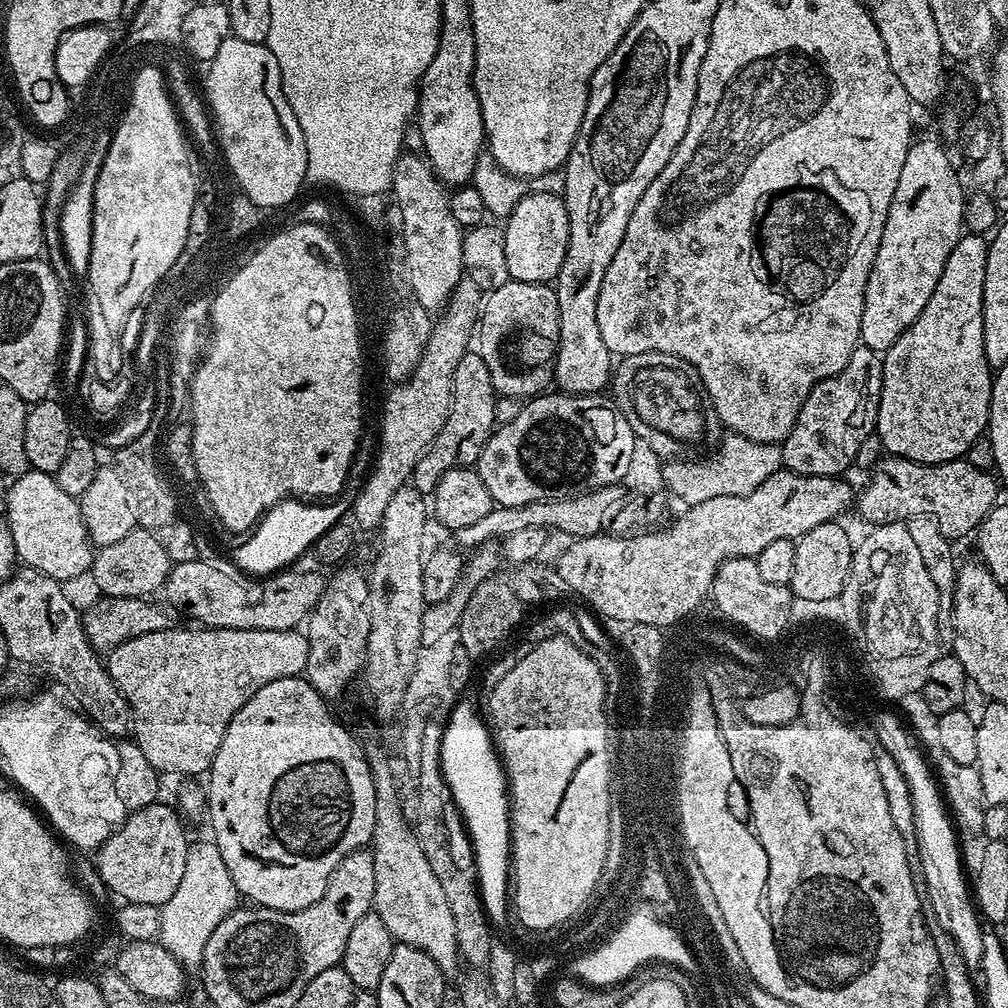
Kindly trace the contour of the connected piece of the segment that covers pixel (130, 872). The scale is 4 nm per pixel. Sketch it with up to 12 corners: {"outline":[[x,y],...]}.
{"outline":[[165,802],[137,808],[94,856],[105,889],[161,906],[190,836]]}

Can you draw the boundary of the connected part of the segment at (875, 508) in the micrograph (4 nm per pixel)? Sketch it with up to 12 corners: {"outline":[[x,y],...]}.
{"outline":[[967,458],[881,459],[858,492],[869,525],[911,516],[949,542],[998,503]]}

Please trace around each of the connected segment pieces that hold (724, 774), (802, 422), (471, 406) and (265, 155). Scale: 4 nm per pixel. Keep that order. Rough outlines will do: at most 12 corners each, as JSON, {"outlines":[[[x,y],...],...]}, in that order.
{"outlines":[[[718,718],[686,733],[684,829],[747,979],[790,1002],[766,850],[732,813]],[[858,346],[782,442],[800,476],[845,475],[875,433],[884,362]],[[479,351],[458,362],[446,426],[418,458],[411,487],[432,494],[475,465],[497,427],[498,393]],[[229,35],[202,92],[263,210],[306,184],[302,126],[267,43]]]}

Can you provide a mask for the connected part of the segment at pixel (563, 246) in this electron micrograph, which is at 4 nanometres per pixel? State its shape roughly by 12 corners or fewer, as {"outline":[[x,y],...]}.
{"outline":[[529,191],[502,227],[511,279],[555,281],[570,222],[563,195]]}

